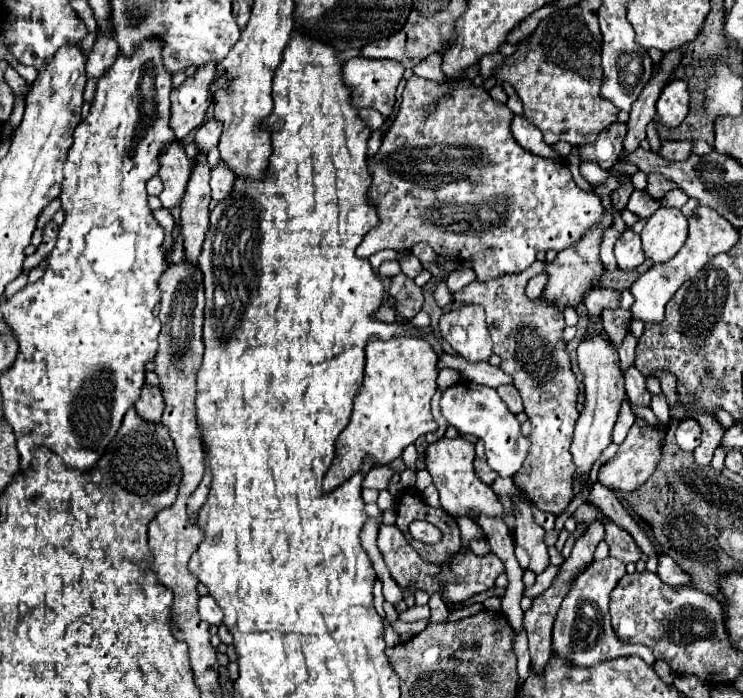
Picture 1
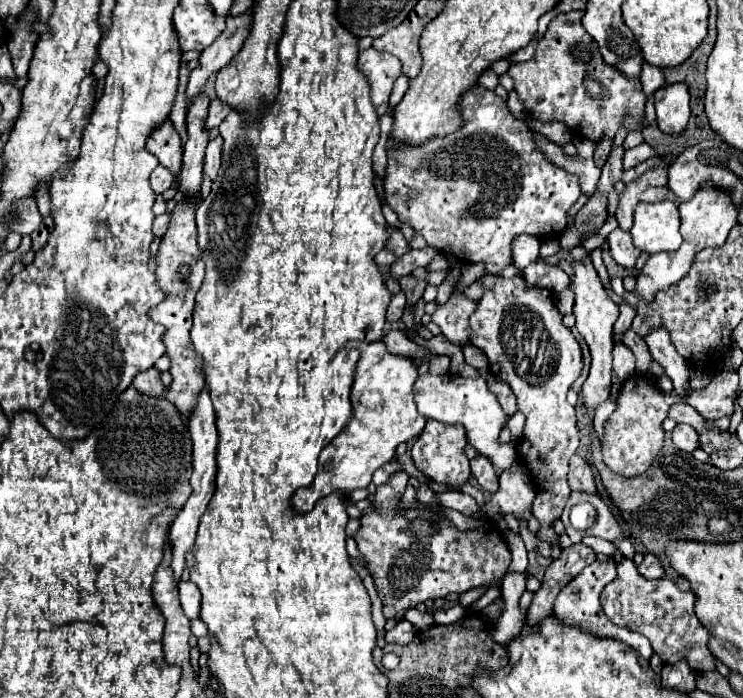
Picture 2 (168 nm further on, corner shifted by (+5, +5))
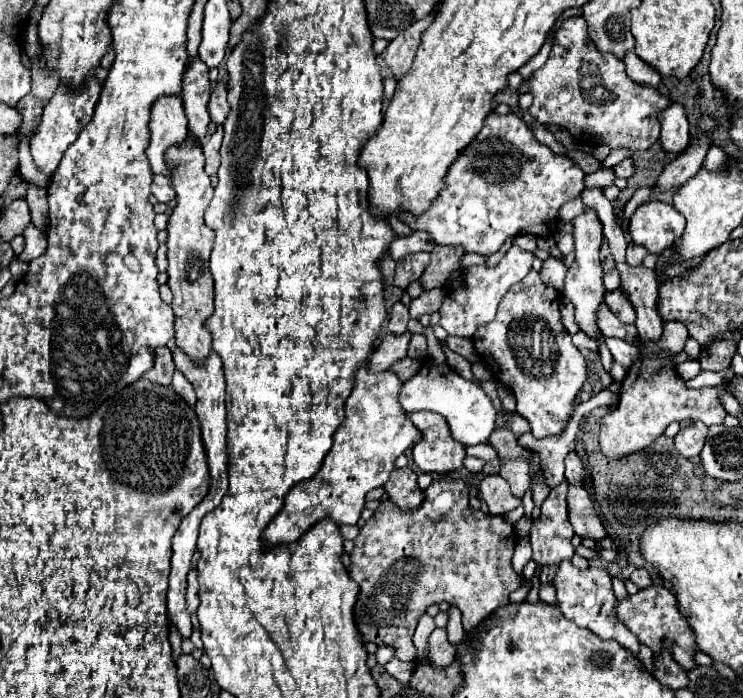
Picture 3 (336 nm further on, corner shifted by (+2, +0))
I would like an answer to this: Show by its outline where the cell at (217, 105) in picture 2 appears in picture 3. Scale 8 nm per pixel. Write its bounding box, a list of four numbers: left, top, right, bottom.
[209,82,229,124]

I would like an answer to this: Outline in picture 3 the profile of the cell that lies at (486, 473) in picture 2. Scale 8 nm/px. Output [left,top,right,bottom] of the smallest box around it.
[479,476,521,516]

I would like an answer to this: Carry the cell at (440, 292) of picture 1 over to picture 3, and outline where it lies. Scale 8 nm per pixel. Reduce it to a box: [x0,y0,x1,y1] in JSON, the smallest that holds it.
[409,288,445,320]

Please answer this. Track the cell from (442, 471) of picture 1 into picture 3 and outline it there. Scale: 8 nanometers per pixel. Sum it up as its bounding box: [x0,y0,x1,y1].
[407,412,465,474]

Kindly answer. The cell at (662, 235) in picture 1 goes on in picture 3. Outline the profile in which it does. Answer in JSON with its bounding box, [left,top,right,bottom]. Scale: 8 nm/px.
[629,200,685,254]

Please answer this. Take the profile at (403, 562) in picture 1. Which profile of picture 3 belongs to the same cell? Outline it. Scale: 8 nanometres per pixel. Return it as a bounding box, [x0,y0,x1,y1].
[347,478,521,662]

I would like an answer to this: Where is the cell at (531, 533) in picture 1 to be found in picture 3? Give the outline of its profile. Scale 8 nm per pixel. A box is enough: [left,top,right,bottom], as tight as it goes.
[499,458,529,496]

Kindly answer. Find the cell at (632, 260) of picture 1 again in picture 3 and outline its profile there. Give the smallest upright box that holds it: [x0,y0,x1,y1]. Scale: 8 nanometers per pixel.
[627,242,649,266]

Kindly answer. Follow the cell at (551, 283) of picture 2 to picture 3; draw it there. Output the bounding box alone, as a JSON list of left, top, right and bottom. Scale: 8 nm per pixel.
[541,258,567,290]

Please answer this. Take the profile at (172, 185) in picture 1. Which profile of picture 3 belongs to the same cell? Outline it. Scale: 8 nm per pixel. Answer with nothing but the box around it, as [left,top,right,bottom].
[147,96,189,174]

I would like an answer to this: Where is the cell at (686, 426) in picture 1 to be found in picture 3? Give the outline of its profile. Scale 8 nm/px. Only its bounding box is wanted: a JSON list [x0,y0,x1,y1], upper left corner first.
[675,422,707,458]

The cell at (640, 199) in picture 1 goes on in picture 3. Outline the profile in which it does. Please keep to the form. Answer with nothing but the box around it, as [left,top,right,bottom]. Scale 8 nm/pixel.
[584,168,616,188]

